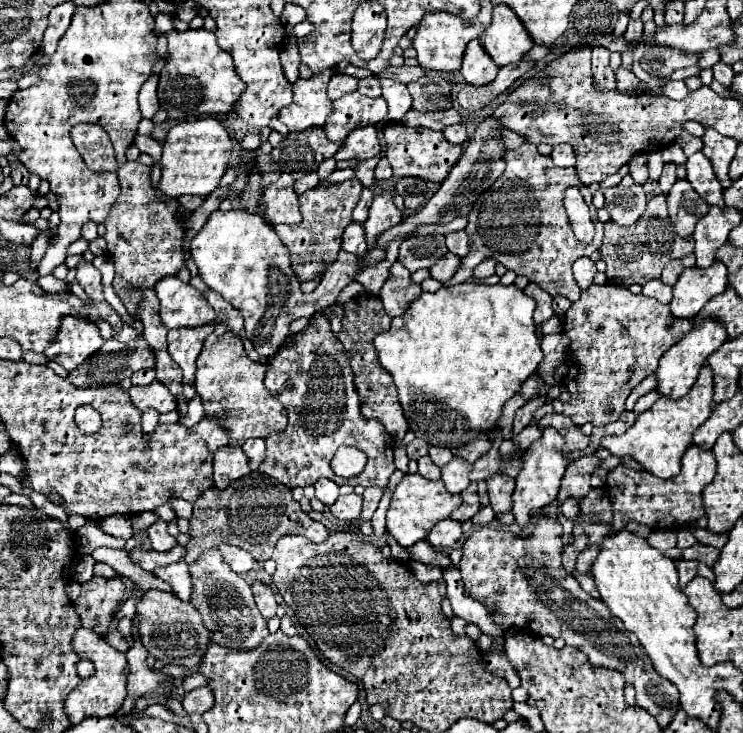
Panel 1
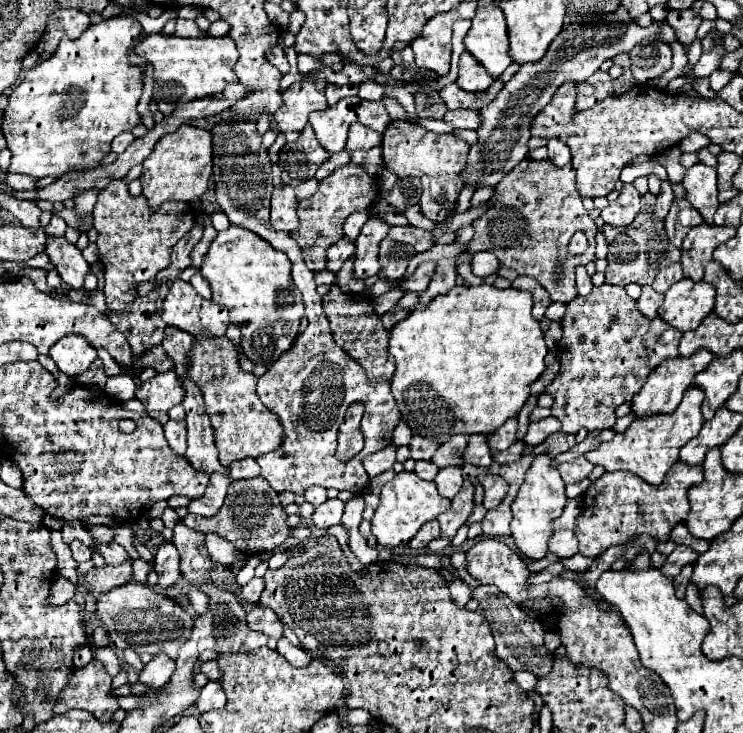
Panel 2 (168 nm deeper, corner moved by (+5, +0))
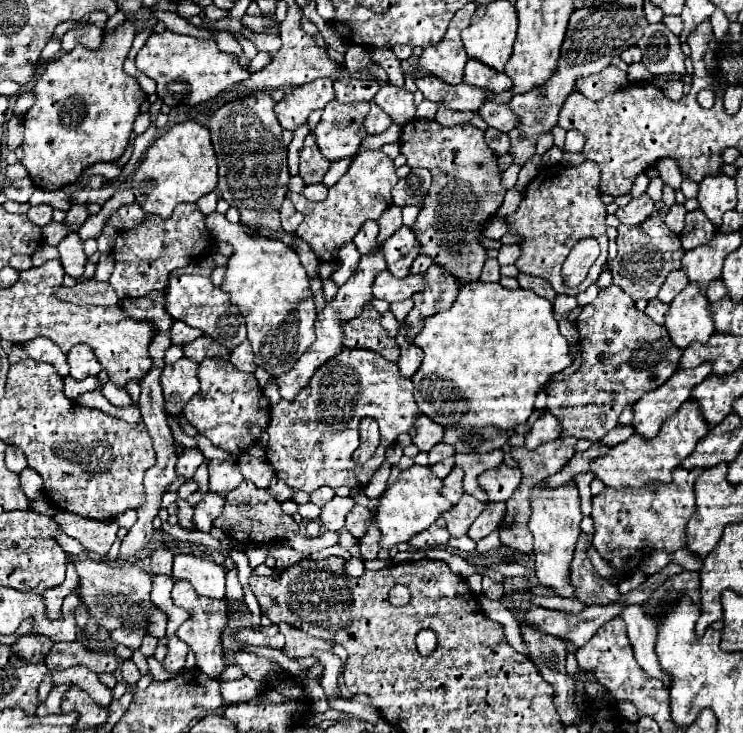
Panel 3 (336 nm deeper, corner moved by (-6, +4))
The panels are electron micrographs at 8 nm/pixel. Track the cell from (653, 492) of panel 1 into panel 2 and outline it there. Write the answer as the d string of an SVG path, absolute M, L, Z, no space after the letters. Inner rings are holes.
M680 461L672 465L660 487L648 485L638 475L632 475L628 471L604 473L586 489L586 505L582 505L580 519L576 519L576 537L580 541L580 553L590 559L596 559L608 547L626 543L630 537L642 533L654 537L656 541L668 541L674 525L684 523L690 511L688 489L692 485L698 485L702 479L702 467L686 467ZM588 499L592 507L588 507Z

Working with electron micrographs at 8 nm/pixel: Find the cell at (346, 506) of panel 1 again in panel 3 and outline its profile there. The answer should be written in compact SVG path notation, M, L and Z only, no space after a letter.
M333 497L331 503L327 503L321 509L321 523L329 531L339 531L345 525L345 517L351 511L355 501L351 497Z

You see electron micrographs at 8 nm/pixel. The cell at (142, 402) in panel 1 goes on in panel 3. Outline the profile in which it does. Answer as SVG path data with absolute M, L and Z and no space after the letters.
M179 359L173 365L165 365L161 375L161 387L165 397L165 413L181 415L185 403L199 391L197 363Z

